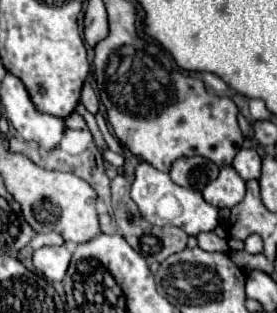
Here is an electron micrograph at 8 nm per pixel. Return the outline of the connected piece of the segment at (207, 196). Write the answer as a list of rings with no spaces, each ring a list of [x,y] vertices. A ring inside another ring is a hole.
[[[223,167],[219,177],[203,189],[203,199],[215,207],[235,207],[245,197],[245,181],[233,167]]]

